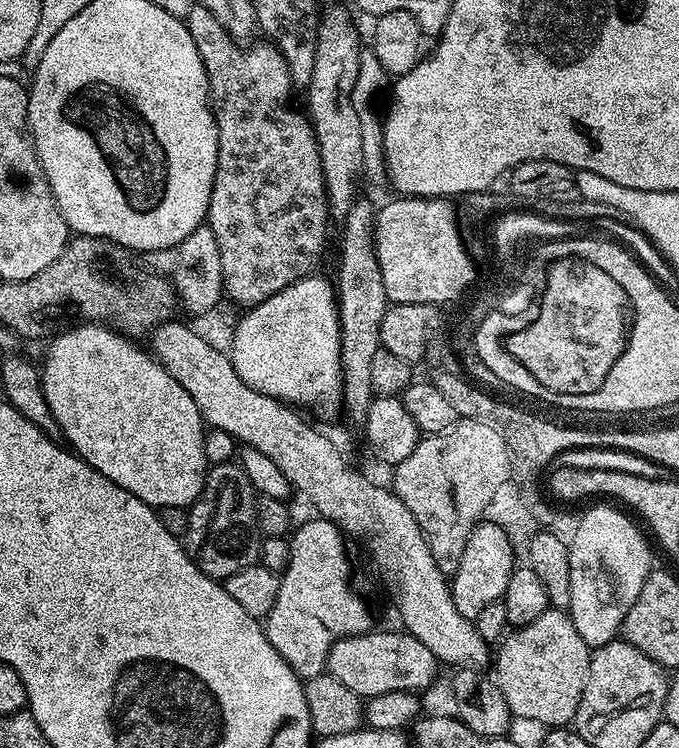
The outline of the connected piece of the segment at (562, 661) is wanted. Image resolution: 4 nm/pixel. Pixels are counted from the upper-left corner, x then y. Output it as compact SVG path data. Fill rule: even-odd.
M550 606L541 616L534 618L534 622L509 631L495 649L494 664L495 660L494 679L502 690L502 695L506 697L506 706L510 706L513 717L520 719L521 716L522 719L533 720L536 724L548 724L544 726L549 729L563 728L575 721L576 711L582 702L582 690L586 686L592 652L586 642L582 642L578 630L574 630L572 617L565 609Z

